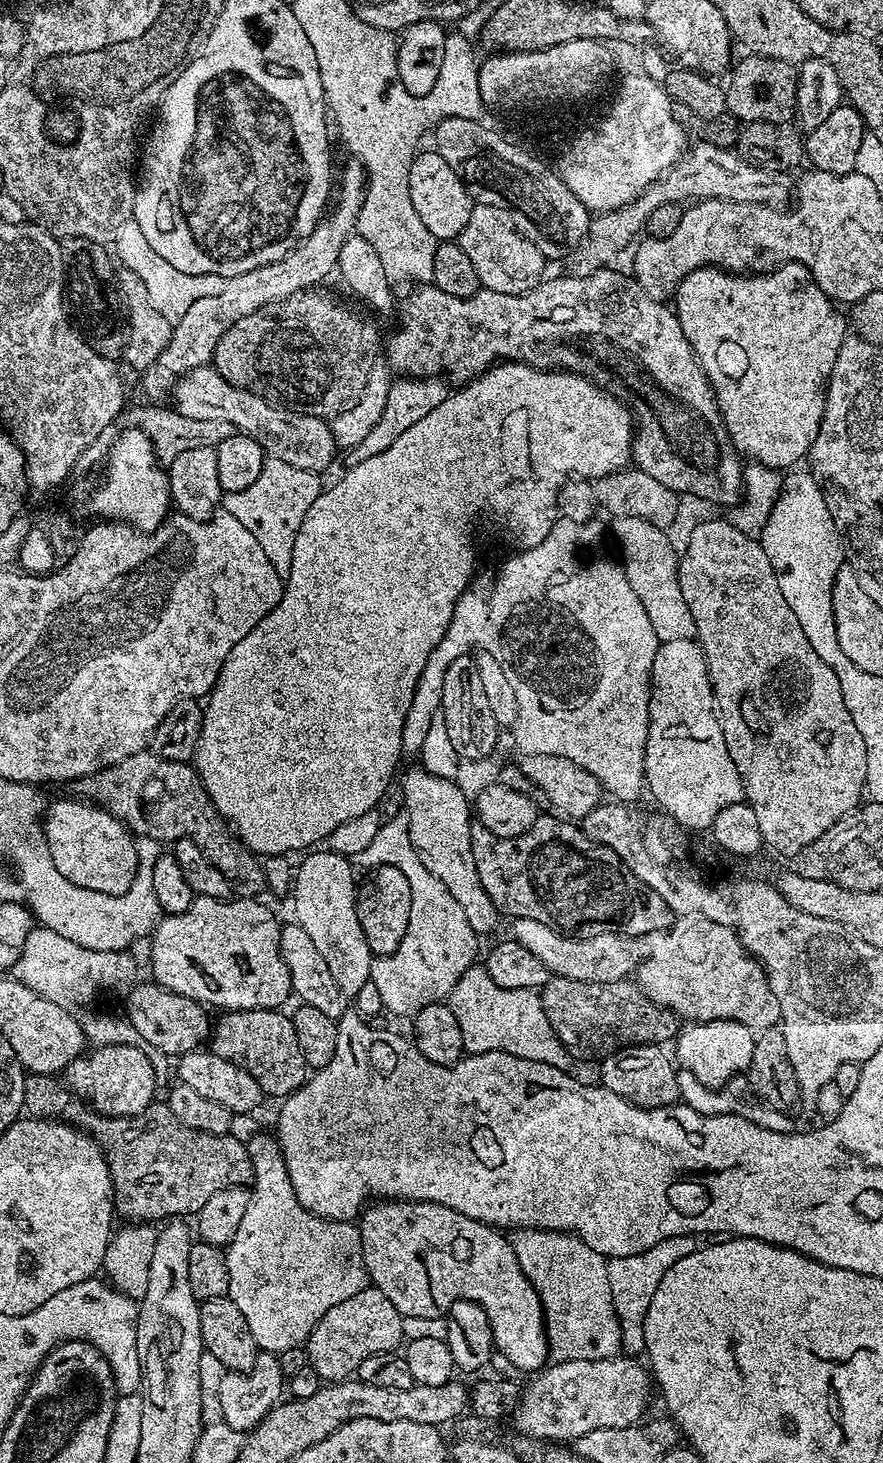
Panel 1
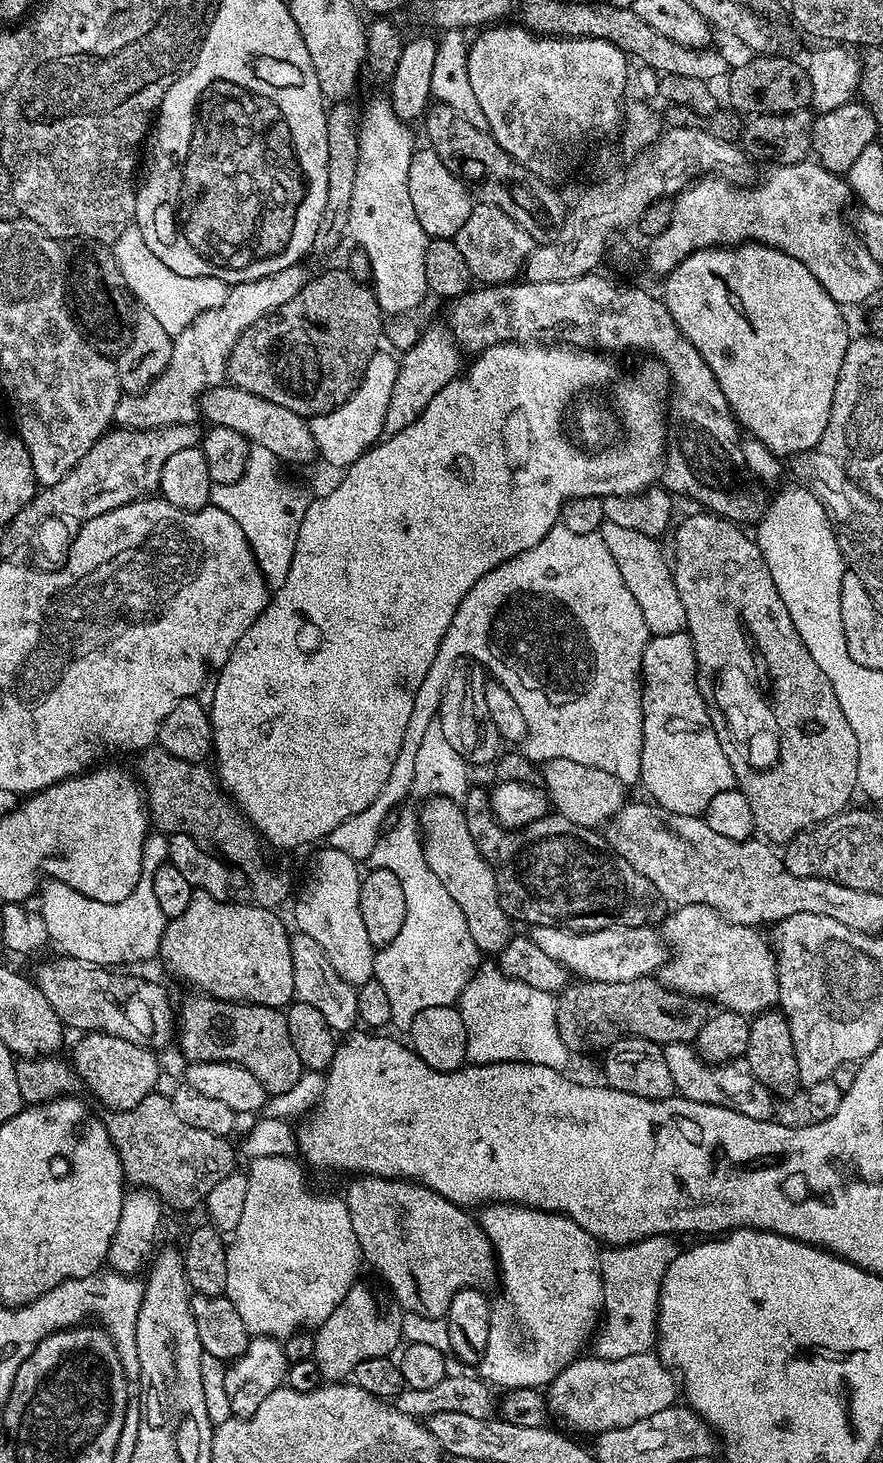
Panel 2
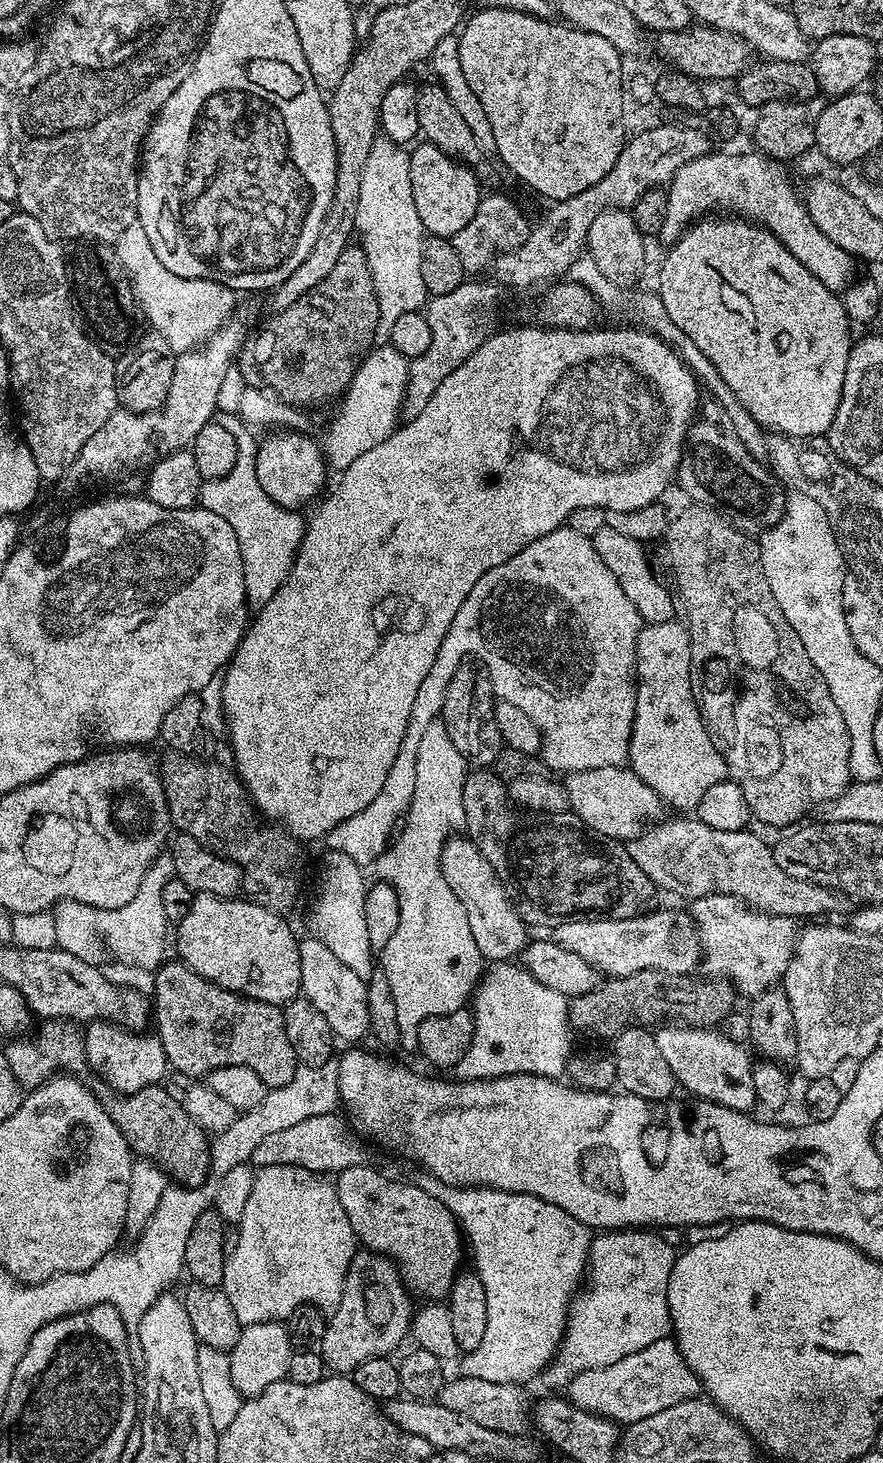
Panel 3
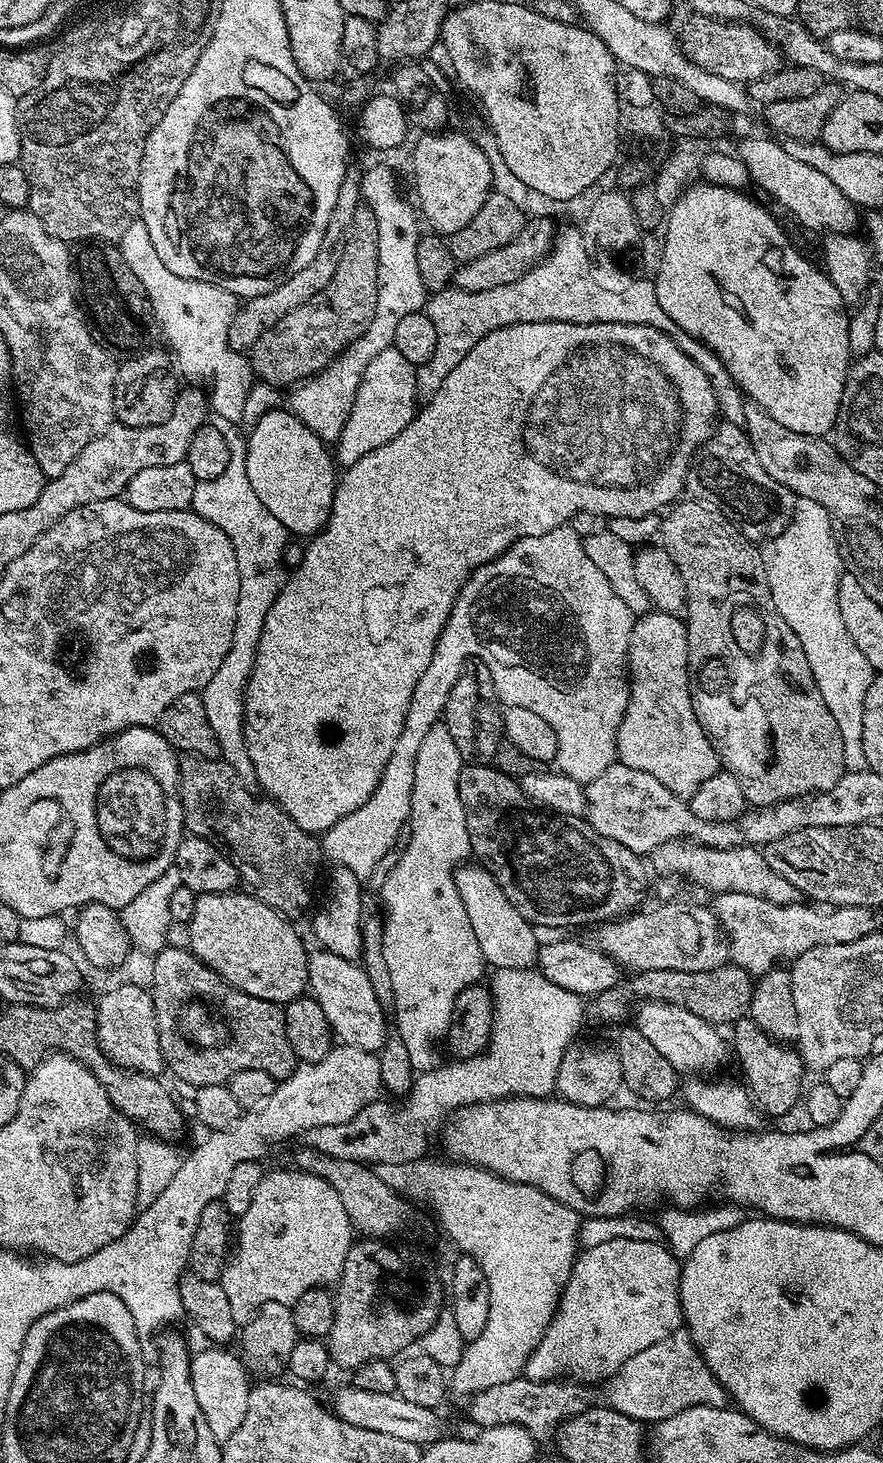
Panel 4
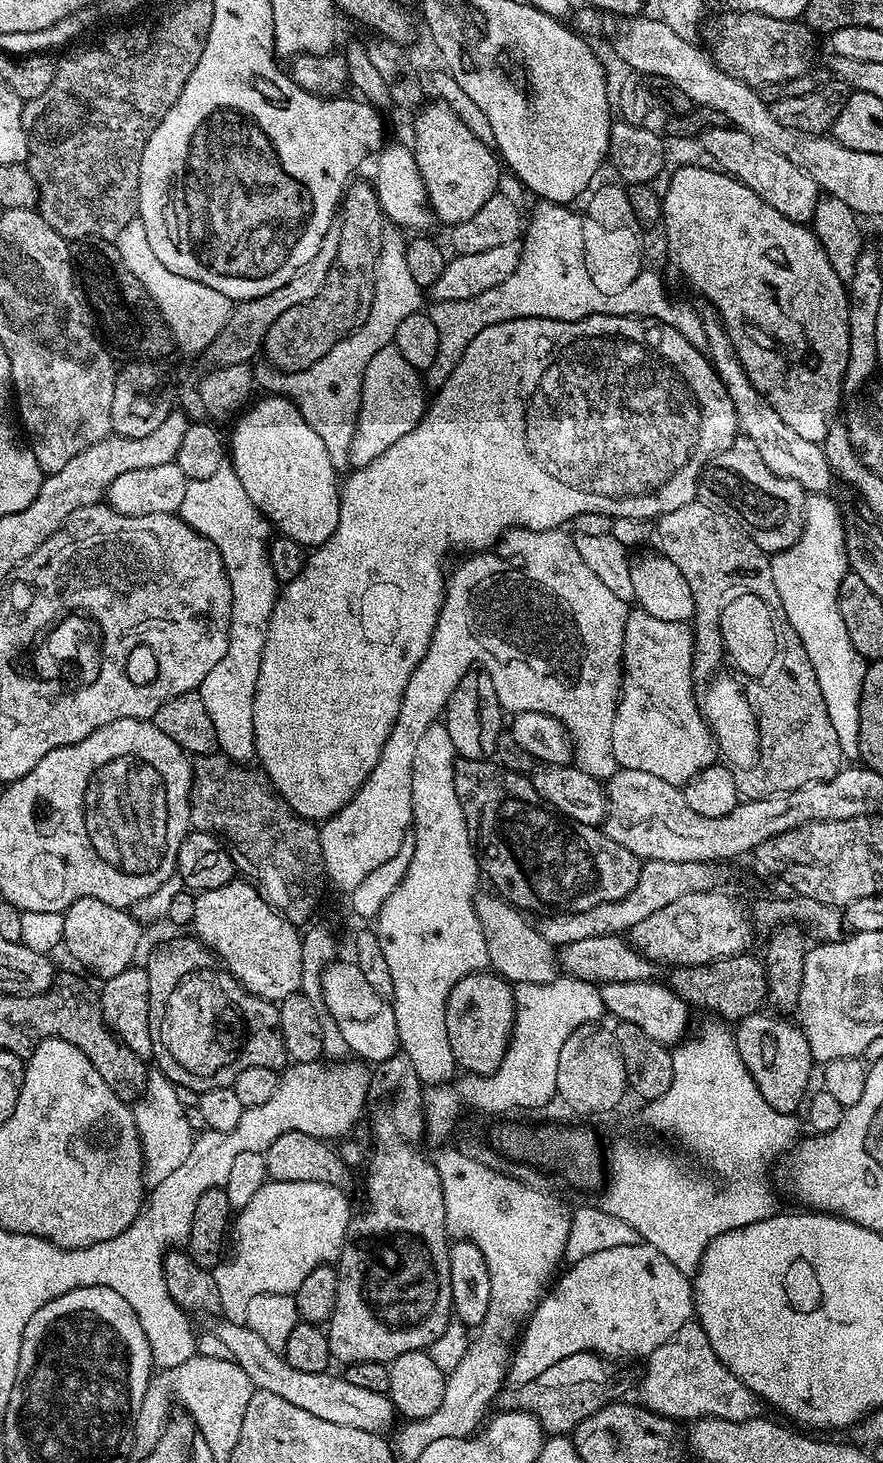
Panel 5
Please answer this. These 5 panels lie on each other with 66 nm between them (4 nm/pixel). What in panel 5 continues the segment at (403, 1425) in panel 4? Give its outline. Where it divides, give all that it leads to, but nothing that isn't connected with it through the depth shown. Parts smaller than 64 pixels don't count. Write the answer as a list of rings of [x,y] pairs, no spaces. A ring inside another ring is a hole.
[[[223,1318],[213,1324],[216,1325],[211,1325],[210,1331],[226,1345],[229,1357],[242,1366],[242,1370],[246,1370],[246,1378],[250,1378],[253,1389],[278,1394],[278,1398],[286,1398],[286,1402],[302,1410],[310,1410],[314,1418],[373,1434],[383,1433],[383,1428],[390,1427],[392,1419],[397,1419],[398,1413],[385,1393],[354,1386],[346,1382],[343,1375],[332,1376],[331,1371],[306,1374],[306,1370],[294,1370],[294,1366],[290,1366],[290,1362],[277,1349],[266,1346],[262,1336],[254,1334],[247,1324],[235,1324]]]

